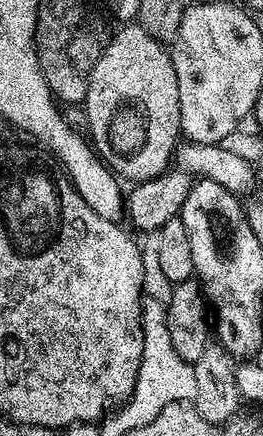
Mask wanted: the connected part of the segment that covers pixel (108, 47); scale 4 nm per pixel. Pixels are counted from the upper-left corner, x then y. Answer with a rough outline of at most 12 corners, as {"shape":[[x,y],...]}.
{"shape":[[106,43],[83,110],[101,162],[139,184],[182,138],[166,44]]}

